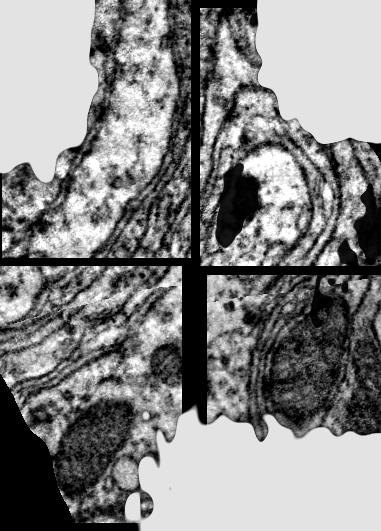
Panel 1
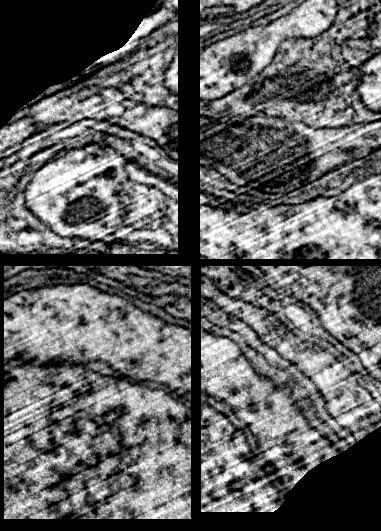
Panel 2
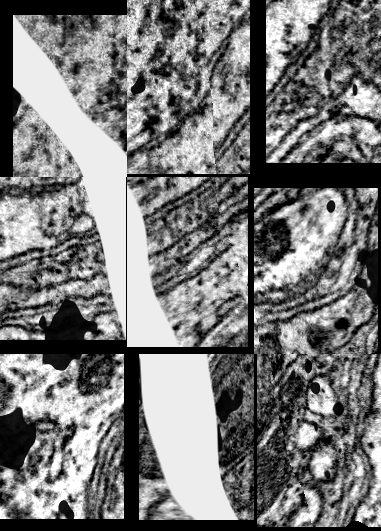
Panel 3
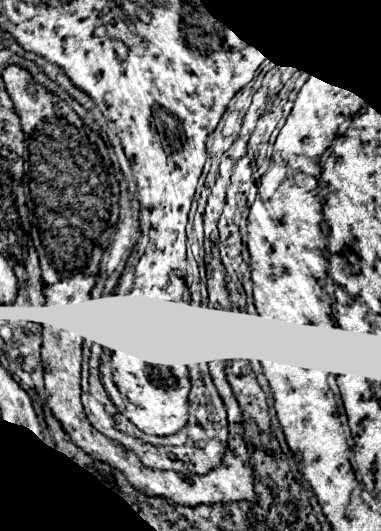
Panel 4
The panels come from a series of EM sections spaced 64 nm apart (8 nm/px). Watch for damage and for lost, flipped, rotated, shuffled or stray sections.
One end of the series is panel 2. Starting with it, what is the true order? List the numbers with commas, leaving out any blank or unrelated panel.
2, 1, 4, 3

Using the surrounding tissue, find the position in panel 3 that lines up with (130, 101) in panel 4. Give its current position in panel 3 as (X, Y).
(96, 408)

